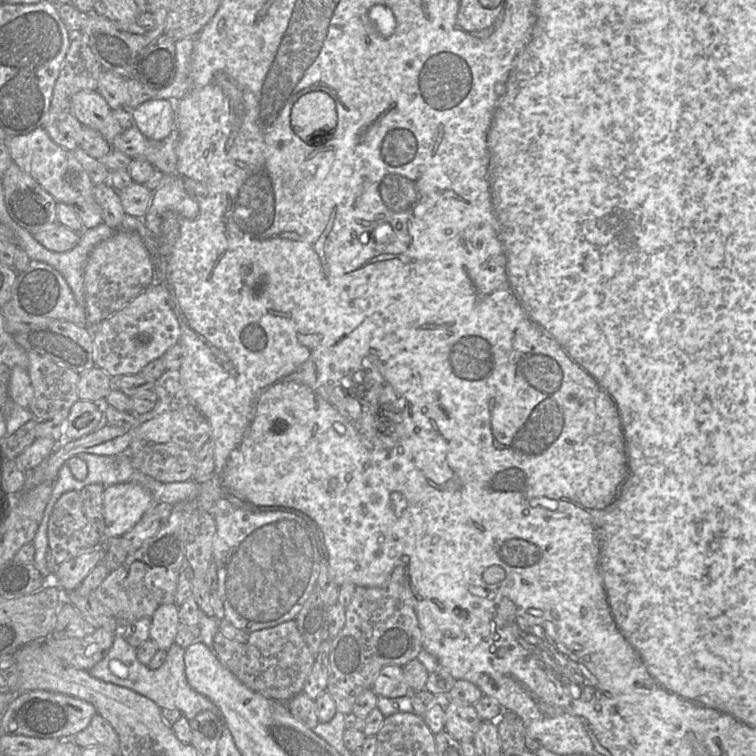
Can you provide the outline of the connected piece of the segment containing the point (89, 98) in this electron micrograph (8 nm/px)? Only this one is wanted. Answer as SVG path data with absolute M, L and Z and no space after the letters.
M82 90L72 96L69 111L83 126L99 130L112 110L97 90Z

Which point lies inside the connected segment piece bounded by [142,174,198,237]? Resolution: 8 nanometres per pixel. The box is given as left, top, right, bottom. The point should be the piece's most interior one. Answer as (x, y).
(170, 196)

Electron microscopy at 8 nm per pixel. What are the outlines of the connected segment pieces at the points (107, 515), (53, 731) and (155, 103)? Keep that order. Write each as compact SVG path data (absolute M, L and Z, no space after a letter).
M135 482L107 486L103 491L103 540L131 530L146 513L153 496Z
M35 690L20 694L9 704L1 727L4 734L70 739L85 729L96 714L95 707L82 699L53 691Z
M148 100L131 110L134 125L147 138L160 141L175 127L175 107L169 100Z

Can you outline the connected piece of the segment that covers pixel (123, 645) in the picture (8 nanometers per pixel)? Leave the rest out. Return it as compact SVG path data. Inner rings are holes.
M116 635L107 654L88 671L95 678L129 688L151 699L162 709L177 709L189 720L205 710L215 708L207 697L189 685L185 673L185 649L174 643L166 653L163 665L151 669L138 660L135 647L125 641L121 635Z

